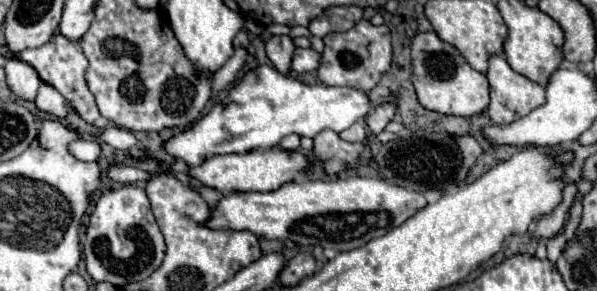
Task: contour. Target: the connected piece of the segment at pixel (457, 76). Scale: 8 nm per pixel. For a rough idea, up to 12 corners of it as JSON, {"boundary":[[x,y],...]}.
{"boundary":[[435,32],[413,40],[423,108],[475,116],[489,106],[485,74]]}

